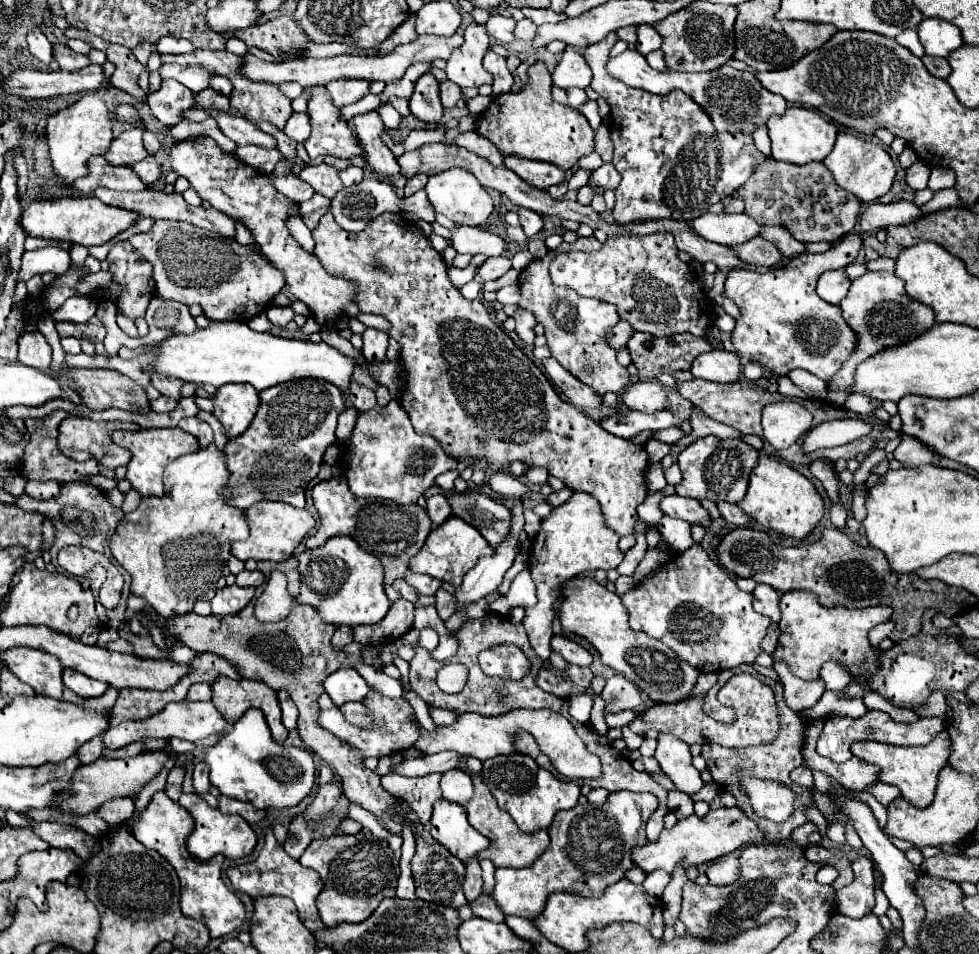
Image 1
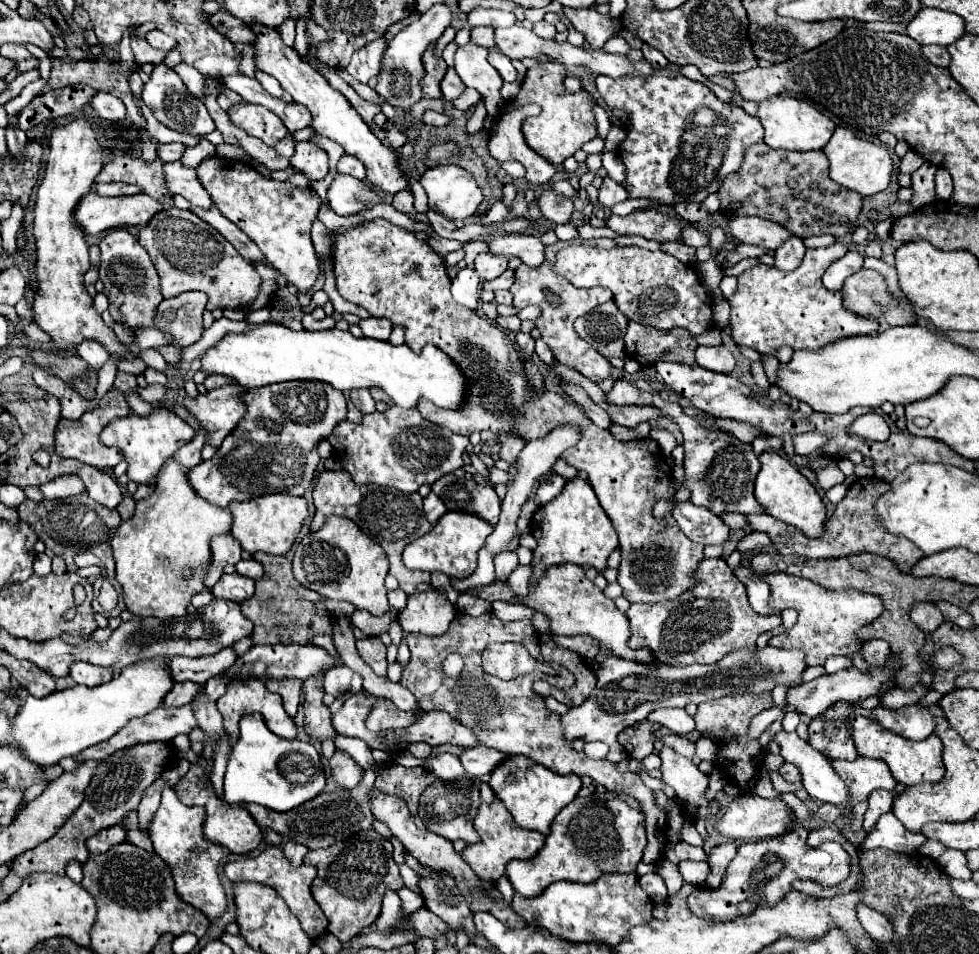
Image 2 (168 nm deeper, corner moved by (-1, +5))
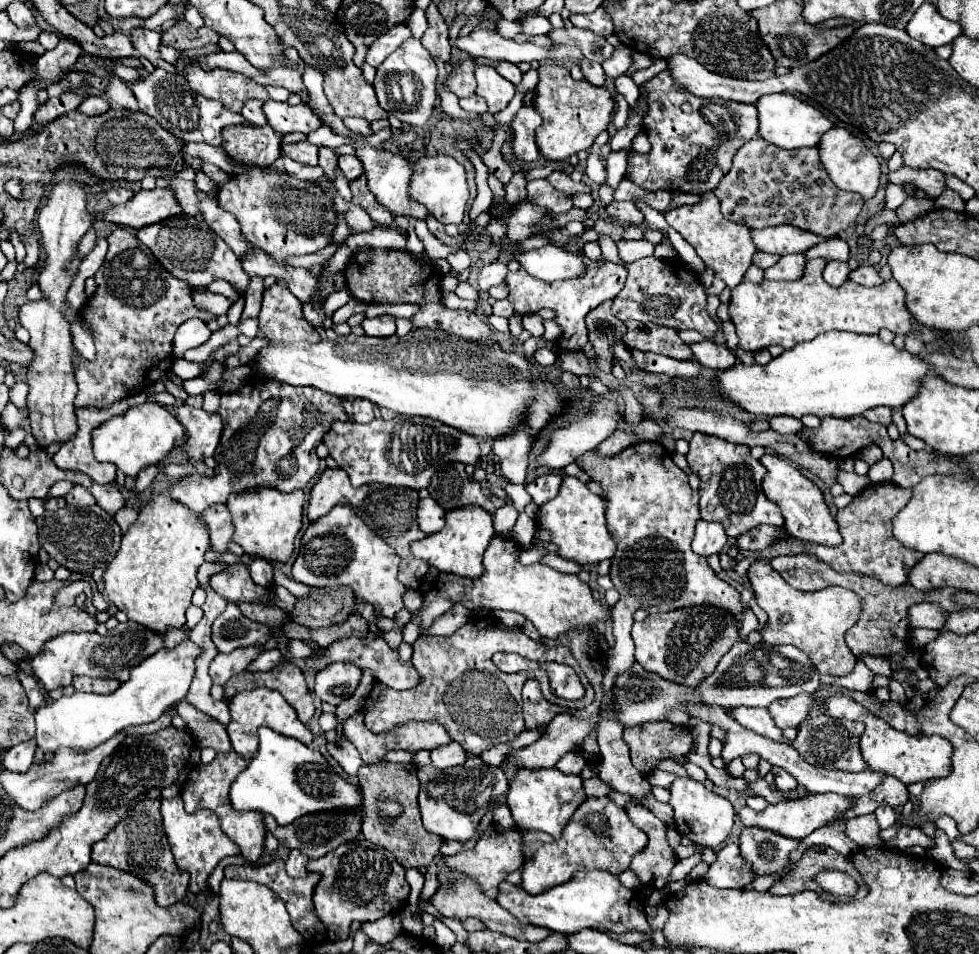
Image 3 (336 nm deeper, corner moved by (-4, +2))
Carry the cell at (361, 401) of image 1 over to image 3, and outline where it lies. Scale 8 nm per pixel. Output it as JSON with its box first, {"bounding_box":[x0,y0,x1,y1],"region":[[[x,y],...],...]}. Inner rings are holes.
{"bounding_box":[352,398,374,424],"region":[[[356,398],[352,402],[354,406],[354,414],[352,414],[352,420],[358,422],[358,424],[366,424],[370,420],[374,420],[374,404],[370,400],[360,400]]]}

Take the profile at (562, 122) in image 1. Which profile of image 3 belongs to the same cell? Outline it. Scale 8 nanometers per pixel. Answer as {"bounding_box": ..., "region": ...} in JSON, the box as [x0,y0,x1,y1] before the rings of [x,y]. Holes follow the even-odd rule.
{"bounding_box":[534,66,614,160],"region":[[[540,66],[540,82],[536,86],[536,102],[534,102],[536,112],[542,116],[542,126],[536,130],[536,144],[540,148],[540,154],[546,160],[564,160],[572,154],[578,154],[582,150],[588,150],[594,142],[594,138],[606,130],[606,126],[612,120],[612,112],[614,112],[614,98],[608,90],[604,88],[596,88],[586,80],[574,80],[568,72],[568,68],[564,66]]]}

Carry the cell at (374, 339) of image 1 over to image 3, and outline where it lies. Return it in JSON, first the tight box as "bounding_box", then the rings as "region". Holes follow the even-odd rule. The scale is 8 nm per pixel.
{"bounding_box":[362,316,396,336],"region":[[[378,316],[378,318],[366,318],[362,322],[362,328],[368,336],[392,336],[396,332],[394,318],[392,316]]]}

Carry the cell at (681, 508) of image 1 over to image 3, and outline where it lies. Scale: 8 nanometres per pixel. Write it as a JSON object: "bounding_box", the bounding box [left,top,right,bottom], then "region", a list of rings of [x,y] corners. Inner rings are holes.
{"bounding_box":[692,520,728,556],"region":[[[700,520],[696,524],[696,534],[692,540],[692,550],[700,556],[712,556],[712,554],[720,554],[720,550],[726,546],[728,536],[724,532],[724,528],[716,522],[704,522]]]}

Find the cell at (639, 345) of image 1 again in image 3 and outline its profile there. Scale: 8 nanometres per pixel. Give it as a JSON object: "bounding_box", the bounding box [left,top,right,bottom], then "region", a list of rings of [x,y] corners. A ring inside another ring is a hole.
{"bounding_box":[622,322,692,360],"region":[[[624,322],[624,326],[626,334],[622,336],[622,342],[628,348],[664,354],[676,360],[692,360],[690,346],[680,340],[678,330],[658,324],[642,324],[642,322]]]}

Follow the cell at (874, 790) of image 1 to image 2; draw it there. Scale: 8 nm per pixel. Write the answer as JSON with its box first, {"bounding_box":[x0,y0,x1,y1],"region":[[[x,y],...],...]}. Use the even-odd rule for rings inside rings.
{"bounding_box":[863,789,901,831],"region":[[[879,789],[875,793],[869,795],[869,807],[865,811],[865,819],[863,819],[863,829],[869,831],[875,821],[879,819],[879,815],[891,811],[891,805],[893,805],[893,797],[899,793],[901,789],[893,789],[893,791],[885,791],[885,789]]]}

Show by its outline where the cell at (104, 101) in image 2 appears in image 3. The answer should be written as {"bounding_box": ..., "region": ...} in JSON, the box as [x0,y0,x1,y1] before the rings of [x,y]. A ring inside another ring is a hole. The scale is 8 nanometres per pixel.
{"bounding_box":[78,96,110,116],"region":[[[88,96],[84,98],[84,102],[78,106],[78,110],[84,114],[84,116],[98,116],[102,112],[106,112],[110,106],[108,102],[102,98],[102,96]]]}

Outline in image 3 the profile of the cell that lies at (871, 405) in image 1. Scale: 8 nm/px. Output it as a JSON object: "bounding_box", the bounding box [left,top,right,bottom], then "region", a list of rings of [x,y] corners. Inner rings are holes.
{"bounding_box":[862,406,892,426],"region":[[[879,406],[867,410],[862,414],[869,421],[888,426],[892,422],[892,409],[886,406]]]}

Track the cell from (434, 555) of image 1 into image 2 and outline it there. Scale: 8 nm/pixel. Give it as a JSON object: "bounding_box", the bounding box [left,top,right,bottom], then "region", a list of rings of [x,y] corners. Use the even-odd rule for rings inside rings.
{"bounding_box":[403,511,493,579],"region":[[[449,511],[437,521],[437,525],[427,535],[423,535],[421,539],[417,539],[405,547],[403,563],[407,565],[407,569],[421,569],[421,571],[429,571],[429,573],[441,571],[447,577],[465,579],[475,571],[477,551],[483,547],[487,535],[491,535],[491,533],[493,533],[493,527],[487,521],[483,521],[481,517]]]}

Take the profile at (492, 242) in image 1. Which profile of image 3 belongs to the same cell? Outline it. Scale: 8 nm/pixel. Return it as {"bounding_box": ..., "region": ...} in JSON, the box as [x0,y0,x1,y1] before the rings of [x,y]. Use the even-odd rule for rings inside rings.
{"bounding_box":[518,246,586,282],"region":[[[556,246],[528,250],[518,256],[518,262],[528,274],[532,274],[534,278],[540,278],[544,282],[568,280],[568,278],[586,274],[586,264],[584,264],[582,252],[576,254],[576,252],[556,248]]]}

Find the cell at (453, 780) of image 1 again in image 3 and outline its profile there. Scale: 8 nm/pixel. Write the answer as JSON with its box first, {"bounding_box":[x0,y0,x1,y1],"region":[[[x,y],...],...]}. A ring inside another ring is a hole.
{"bounding_box":[432,742,468,768],"region":[[[452,742],[452,744],[446,744],[446,746],[432,750],[432,764],[436,768],[450,768],[450,766],[464,764],[466,758],[468,758],[468,754],[458,742]]]}

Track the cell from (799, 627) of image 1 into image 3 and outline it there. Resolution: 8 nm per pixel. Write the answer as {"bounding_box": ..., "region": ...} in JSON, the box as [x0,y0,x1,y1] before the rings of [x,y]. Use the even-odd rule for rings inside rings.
{"bounding_box":[748,558,860,676],"region":[[[760,558],[750,564],[748,580],[752,592],[756,594],[758,606],[768,614],[766,626],[760,630],[762,642],[776,646],[776,644],[792,644],[808,654],[812,664],[820,670],[820,674],[828,676],[846,676],[856,666],[856,656],[844,642],[846,630],[850,630],[858,616],[860,616],[860,598],[840,586],[824,588],[818,592],[800,592],[788,586],[776,570],[772,570],[770,562]],[[788,614],[790,620],[780,624],[780,618]]]}

